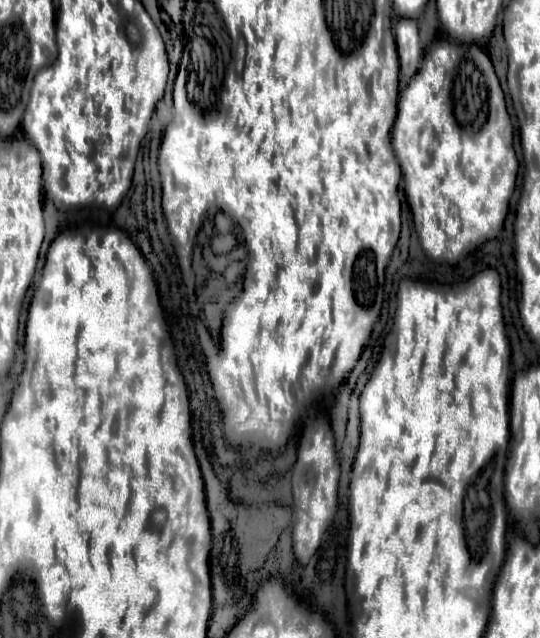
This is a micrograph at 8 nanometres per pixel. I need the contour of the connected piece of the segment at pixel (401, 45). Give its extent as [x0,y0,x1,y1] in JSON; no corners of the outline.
[395,17,423,79]

